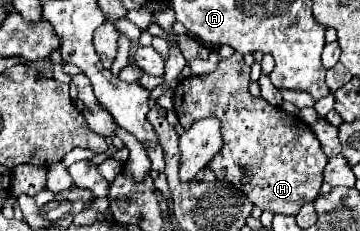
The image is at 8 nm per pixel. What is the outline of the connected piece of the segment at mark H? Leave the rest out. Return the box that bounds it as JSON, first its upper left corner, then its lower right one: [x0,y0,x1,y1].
[173,53,327,215]

